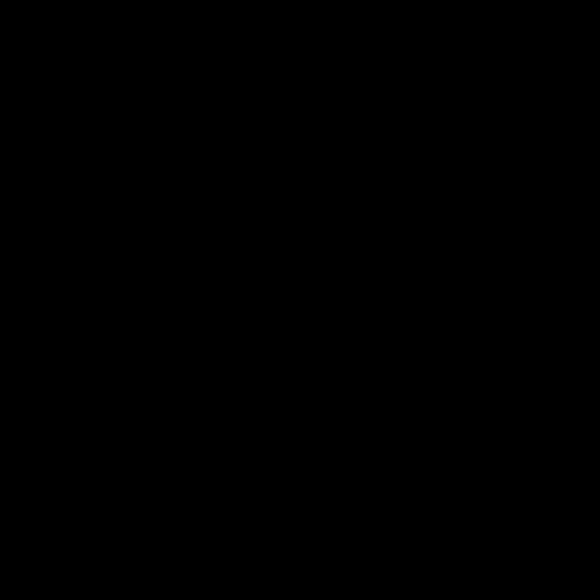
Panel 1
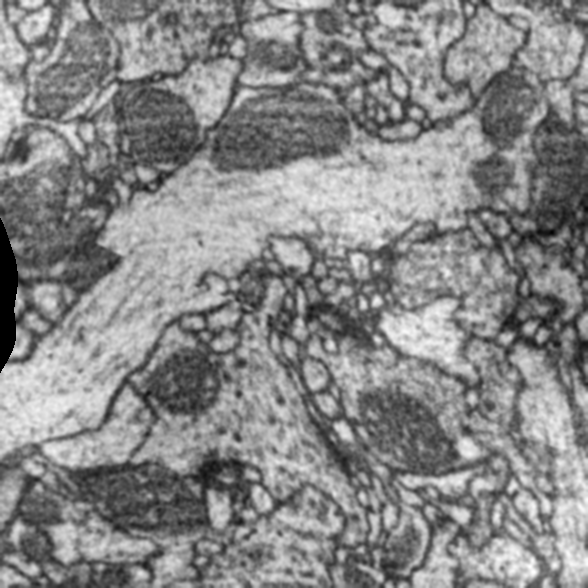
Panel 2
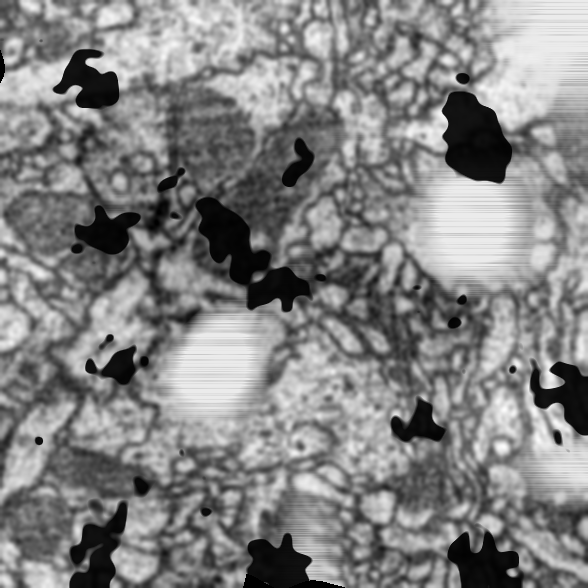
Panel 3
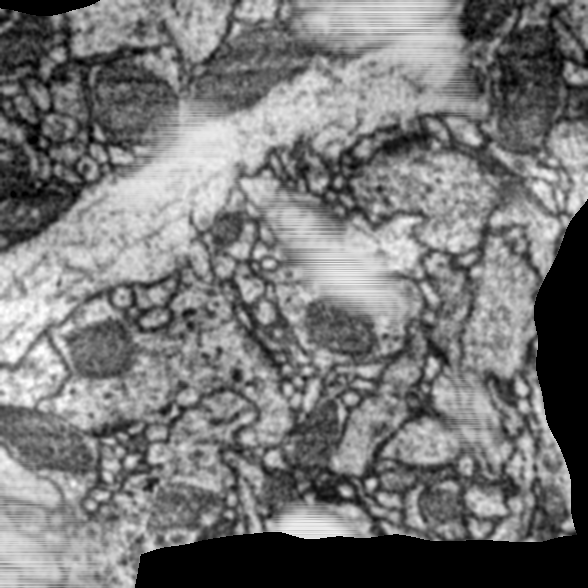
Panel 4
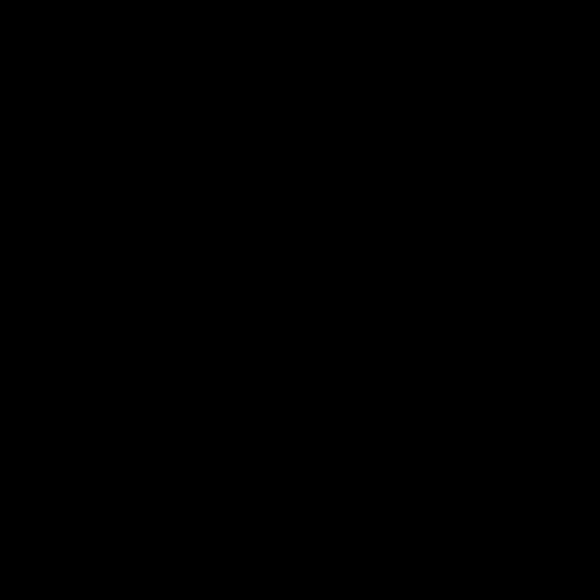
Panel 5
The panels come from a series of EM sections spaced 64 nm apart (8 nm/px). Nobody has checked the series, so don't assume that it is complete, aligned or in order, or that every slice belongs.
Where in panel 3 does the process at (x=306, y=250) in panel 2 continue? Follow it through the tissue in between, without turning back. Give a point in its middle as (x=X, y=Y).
(x=323, y=217)

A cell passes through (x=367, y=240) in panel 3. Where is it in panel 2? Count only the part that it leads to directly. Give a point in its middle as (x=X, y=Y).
(x=329, y=285)

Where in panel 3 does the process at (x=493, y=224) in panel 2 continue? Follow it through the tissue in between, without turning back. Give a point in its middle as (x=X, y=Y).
(x=544, y=134)

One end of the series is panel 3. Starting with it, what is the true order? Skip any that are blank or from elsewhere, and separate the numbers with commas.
3, 4, 2

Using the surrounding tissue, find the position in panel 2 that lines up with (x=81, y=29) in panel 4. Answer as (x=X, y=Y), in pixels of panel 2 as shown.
(x=119, y=55)

